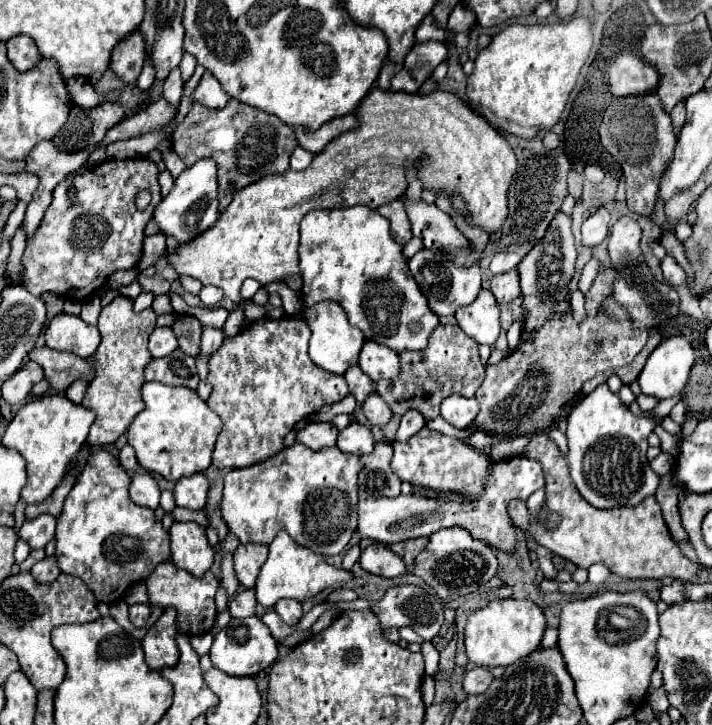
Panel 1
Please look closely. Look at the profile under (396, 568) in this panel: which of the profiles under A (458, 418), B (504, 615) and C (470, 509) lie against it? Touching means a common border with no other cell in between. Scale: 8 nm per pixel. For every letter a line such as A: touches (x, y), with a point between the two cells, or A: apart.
A: apart
B: apart
C: touches (381, 541)

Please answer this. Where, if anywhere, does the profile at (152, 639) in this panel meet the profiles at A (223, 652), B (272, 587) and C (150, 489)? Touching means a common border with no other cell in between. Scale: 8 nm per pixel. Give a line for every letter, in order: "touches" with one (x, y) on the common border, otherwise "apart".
A: apart
B: apart
C: apart

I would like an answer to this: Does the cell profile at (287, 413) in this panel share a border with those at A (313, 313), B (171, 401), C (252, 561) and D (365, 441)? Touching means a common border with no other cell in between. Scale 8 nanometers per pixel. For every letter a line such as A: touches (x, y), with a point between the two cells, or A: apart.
A: touches (308, 352)
B: touches (220, 430)
C: apart
D: apart

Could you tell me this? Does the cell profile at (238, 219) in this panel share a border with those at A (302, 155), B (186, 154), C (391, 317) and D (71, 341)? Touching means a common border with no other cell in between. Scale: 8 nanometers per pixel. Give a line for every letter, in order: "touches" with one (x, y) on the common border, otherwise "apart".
A: touches (305, 167)
B: touches (252, 183)
C: touches (299, 231)
D: apart

